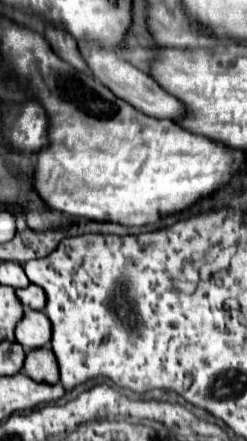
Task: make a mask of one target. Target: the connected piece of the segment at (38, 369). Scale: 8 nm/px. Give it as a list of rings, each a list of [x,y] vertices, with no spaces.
[[[51,348],[31,350],[25,358],[23,372],[37,382],[45,382],[45,384],[59,382],[59,368],[57,368],[57,360],[55,360],[55,354],[51,352]]]

